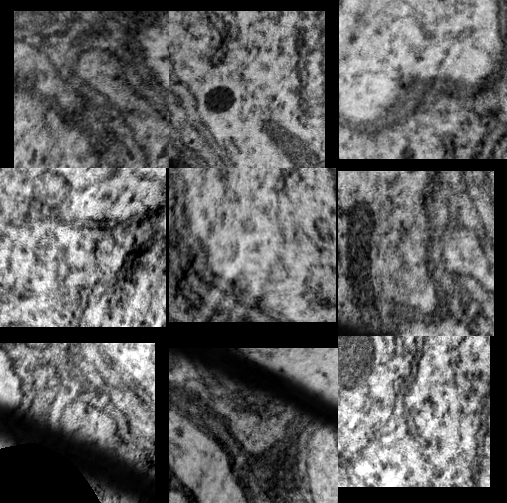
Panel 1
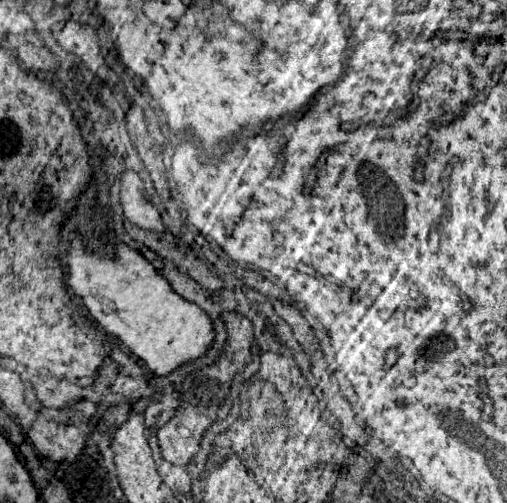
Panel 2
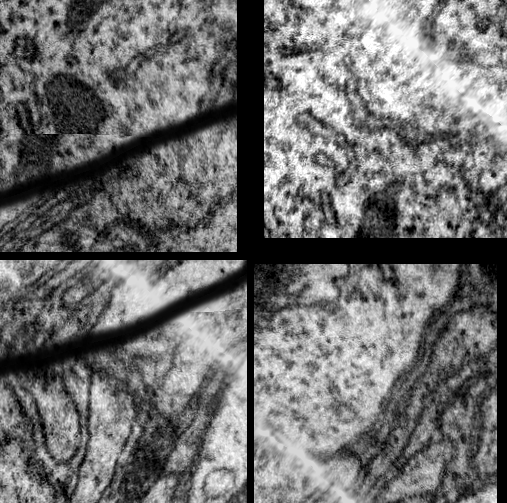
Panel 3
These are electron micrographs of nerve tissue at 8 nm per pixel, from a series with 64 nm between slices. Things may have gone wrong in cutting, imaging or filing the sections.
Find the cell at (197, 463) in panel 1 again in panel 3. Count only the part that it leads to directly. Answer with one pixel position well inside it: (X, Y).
(235, 443)

